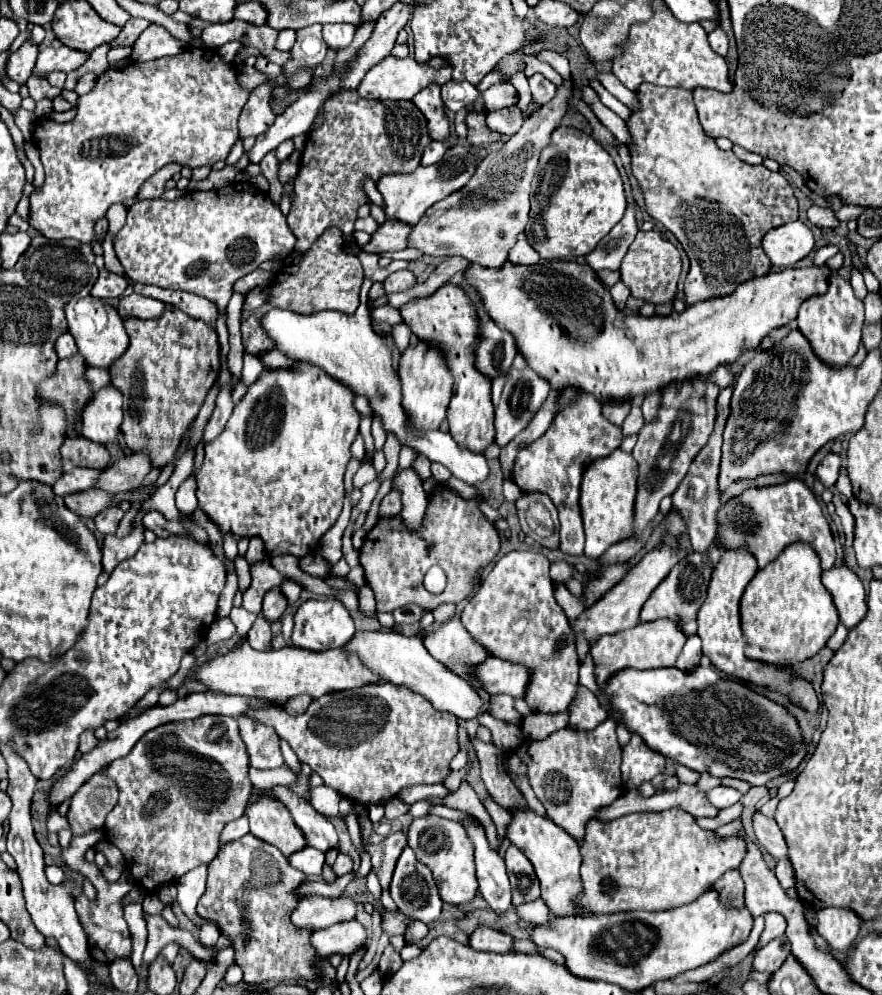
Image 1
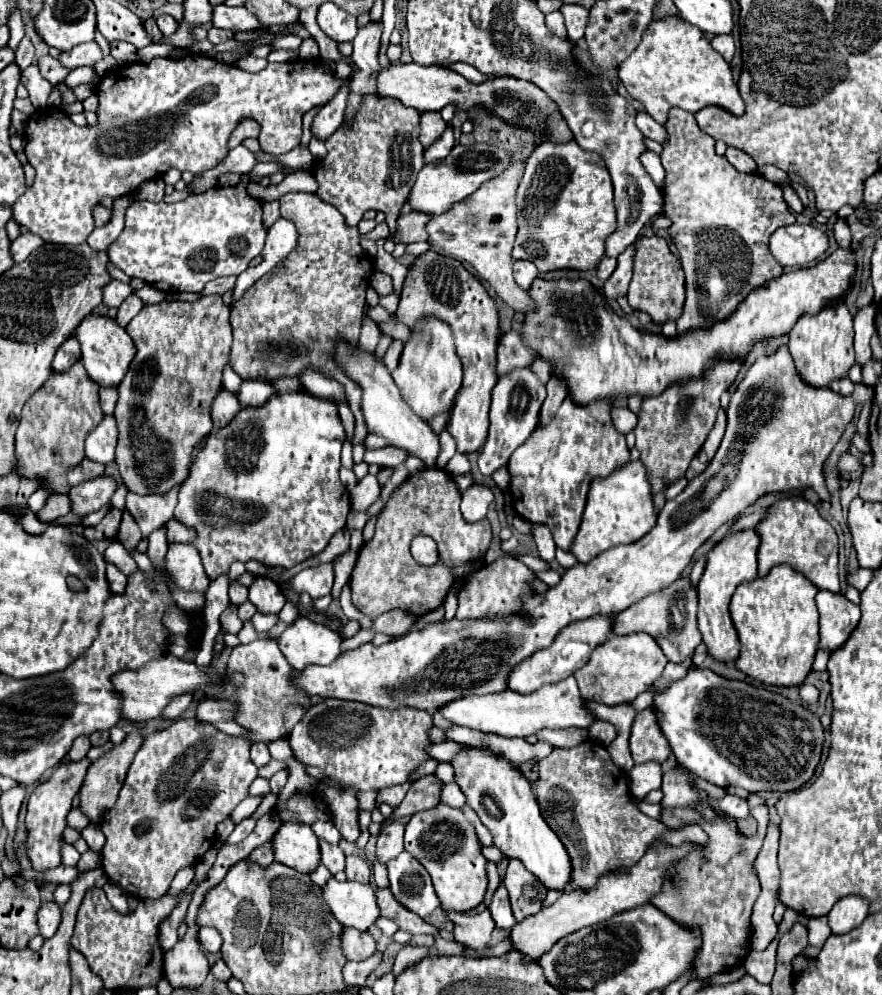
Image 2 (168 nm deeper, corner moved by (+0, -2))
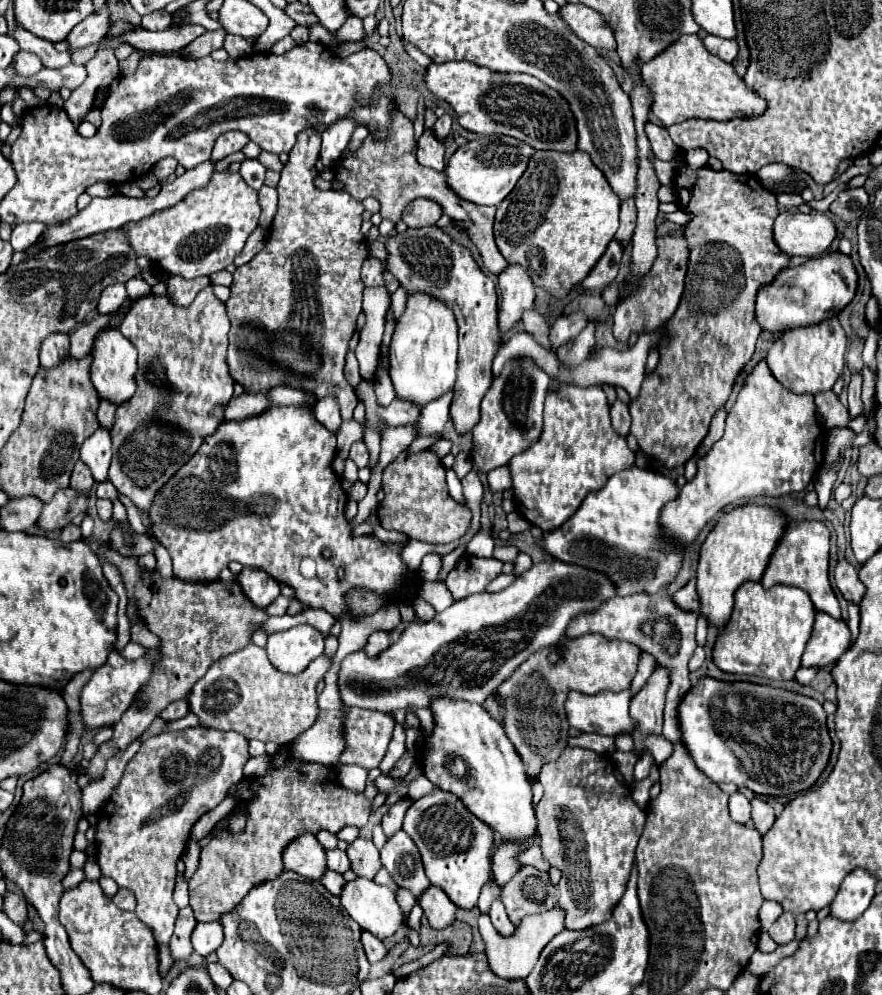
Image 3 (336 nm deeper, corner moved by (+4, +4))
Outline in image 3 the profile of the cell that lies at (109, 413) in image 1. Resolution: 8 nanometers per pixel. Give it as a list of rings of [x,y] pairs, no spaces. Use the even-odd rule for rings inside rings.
[[[98,427],[80,447],[80,459],[90,467],[96,481],[108,479],[108,467],[112,459],[110,451],[110,433],[104,427]]]

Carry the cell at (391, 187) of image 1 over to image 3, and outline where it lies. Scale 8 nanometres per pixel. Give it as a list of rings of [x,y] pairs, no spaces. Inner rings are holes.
[[[486,135],[482,137],[482,149],[480,141],[470,141],[456,149],[456,153],[450,157],[444,173],[448,187],[466,201],[478,203],[478,205],[498,205],[516,185],[520,175],[524,173],[528,165],[528,157],[534,153],[534,149],[514,137],[494,137]]]

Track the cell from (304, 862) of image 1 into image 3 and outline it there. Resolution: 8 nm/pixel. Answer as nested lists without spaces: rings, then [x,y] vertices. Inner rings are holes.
[[[326,869],[326,871],[322,873],[322,877],[320,877],[320,883],[322,883],[330,893],[340,895],[340,887],[344,885],[344,879],[342,879],[342,875],[338,875],[338,873]]]

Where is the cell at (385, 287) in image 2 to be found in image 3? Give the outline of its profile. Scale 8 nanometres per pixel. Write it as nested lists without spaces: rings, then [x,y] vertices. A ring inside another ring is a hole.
[[[368,257],[362,265],[362,281],[366,287],[380,287],[384,285],[384,279],[382,279],[382,265],[378,259],[374,257]]]

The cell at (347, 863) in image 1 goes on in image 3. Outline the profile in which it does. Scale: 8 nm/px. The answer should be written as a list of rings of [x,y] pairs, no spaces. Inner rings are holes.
[[[358,837],[354,843],[350,843],[350,847],[346,849],[348,857],[350,857],[350,867],[356,875],[366,877],[366,879],[374,879],[374,875],[378,873],[378,869],[382,867],[380,863],[380,853],[374,847],[372,841]]]

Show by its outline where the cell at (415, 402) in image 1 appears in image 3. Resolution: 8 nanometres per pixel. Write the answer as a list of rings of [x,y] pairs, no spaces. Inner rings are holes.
[[[424,293],[408,295],[406,311],[398,319],[390,343],[390,377],[396,397],[424,407],[448,393],[456,381],[456,355],[458,339],[454,313],[438,299]]]

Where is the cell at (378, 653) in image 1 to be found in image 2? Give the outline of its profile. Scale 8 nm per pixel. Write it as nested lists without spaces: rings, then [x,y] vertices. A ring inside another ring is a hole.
[[[566,677],[558,683],[544,685],[542,689],[528,695],[506,689],[502,693],[482,697],[464,697],[452,701],[452,705],[442,707],[440,713],[454,725],[470,727],[482,733],[494,733],[500,737],[522,737],[522,739],[538,733],[540,729],[568,729],[568,727],[588,729],[596,721],[596,717],[590,713],[584,699],[580,697],[574,677]]]

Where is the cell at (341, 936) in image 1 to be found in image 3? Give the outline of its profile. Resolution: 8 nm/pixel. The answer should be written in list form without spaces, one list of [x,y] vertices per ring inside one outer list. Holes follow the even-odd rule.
[[[362,931],[362,947],[370,963],[376,963],[386,955],[386,947],[382,945],[382,941],[376,935],[370,935],[368,931]]]

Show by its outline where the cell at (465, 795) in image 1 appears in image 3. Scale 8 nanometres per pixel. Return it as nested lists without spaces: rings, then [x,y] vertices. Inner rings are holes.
[[[554,905],[554,909],[550,909],[550,911],[544,911],[544,913],[538,913],[538,915],[526,915],[526,919],[522,919],[522,923],[516,927],[514,935],[504,937],[504,935],[498,935],[494,925],[490,923],[488,914],[480,915],[478,927],[480,935],[484,939],[484,945],[486,945],[490,969],[498,977],[504,977],[504,979],[526,979],[530,975],[530,971],[534,969],[540,951],[548,945],[548,941],[554,935],[558,935],[564,929],[564,919],[566,919],[566,915],[564,915],[562,907]]]

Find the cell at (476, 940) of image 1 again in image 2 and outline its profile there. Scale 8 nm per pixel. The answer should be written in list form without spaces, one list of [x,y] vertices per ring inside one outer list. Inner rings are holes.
[[[444,911],[444,915],[454,923],[454,941],[474,949],[486,949],[490,943],[490,911],[468,915],[458,911]]]

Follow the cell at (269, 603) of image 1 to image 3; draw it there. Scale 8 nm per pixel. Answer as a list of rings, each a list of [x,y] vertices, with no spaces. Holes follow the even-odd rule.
[[[244,567],[238,575],[238,583],[244,589],[246,597],[260,609],[266,609],[280,595],[280,583],[276,579],[270,579],[270,575],[260,569]]]

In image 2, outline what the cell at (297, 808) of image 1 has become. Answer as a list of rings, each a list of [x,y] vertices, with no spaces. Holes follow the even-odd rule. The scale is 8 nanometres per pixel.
[[[320,839],[320,851],[322,851],[322,865],[326,865],[332,875],[344,871],[344,851],[338,845],[330,845]]]

